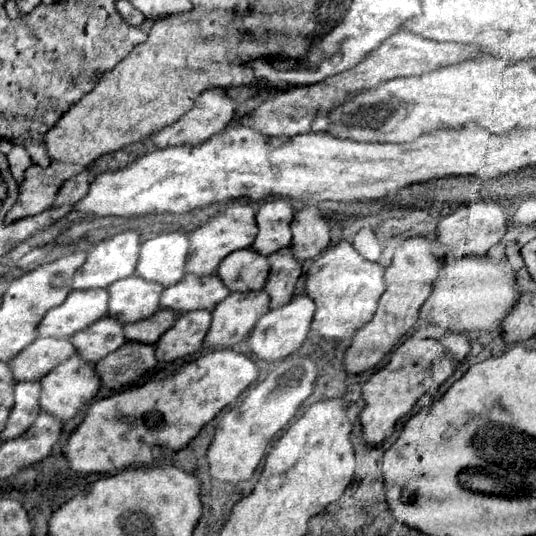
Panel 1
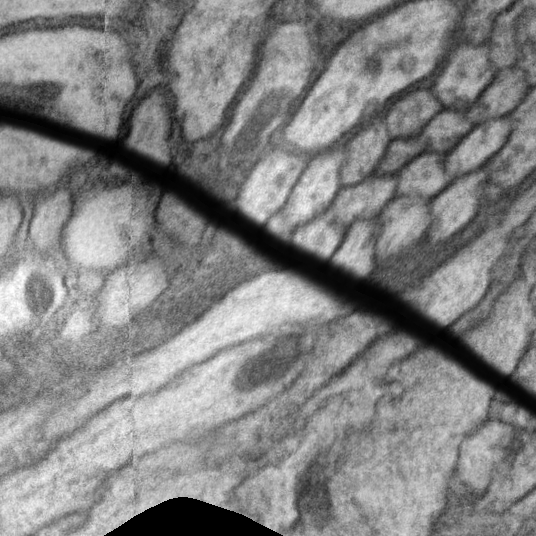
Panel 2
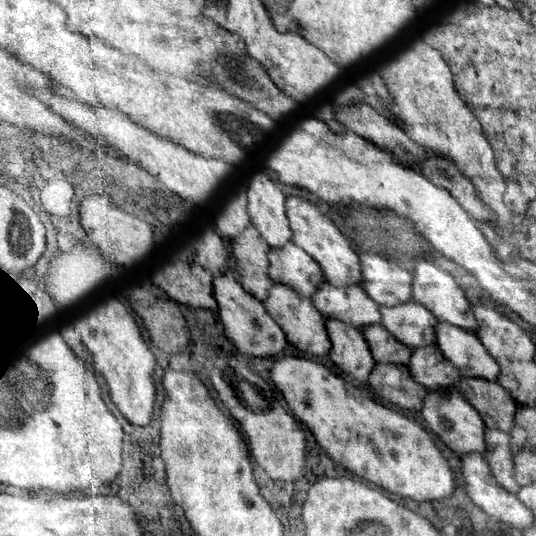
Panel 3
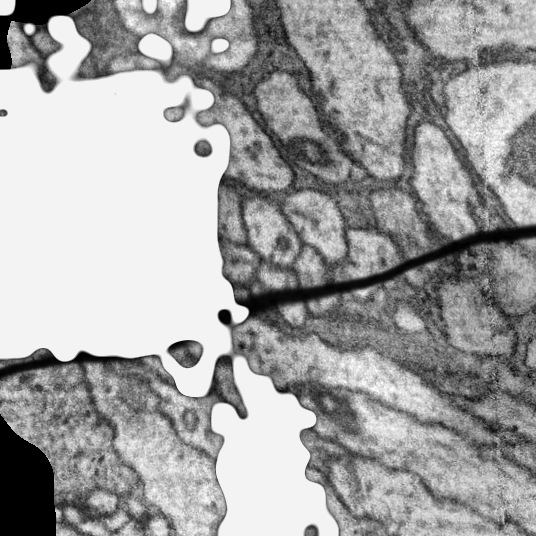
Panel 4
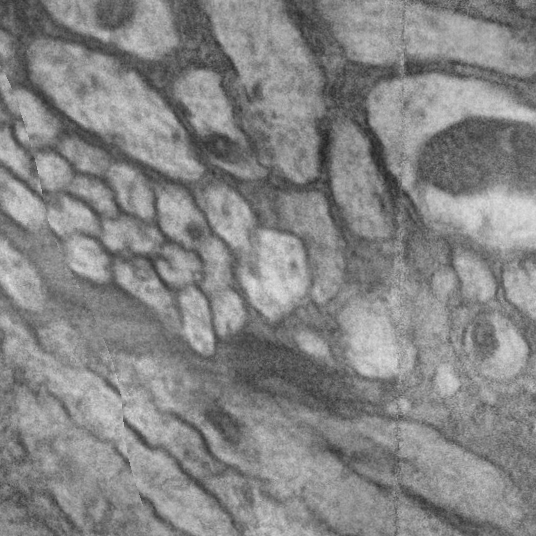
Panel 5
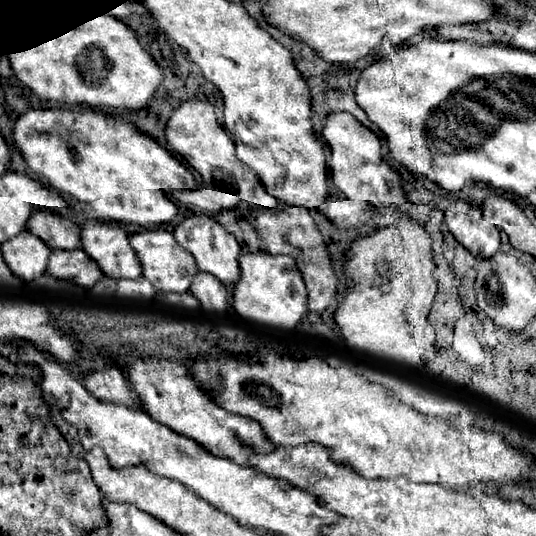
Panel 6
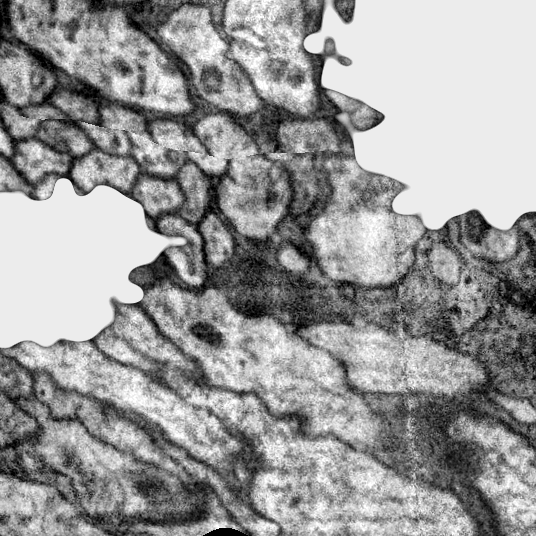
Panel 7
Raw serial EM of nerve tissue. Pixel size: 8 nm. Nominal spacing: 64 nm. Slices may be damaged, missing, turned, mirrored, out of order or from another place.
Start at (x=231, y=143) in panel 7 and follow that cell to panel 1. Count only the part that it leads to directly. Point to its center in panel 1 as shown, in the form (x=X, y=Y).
(x=279, y=332)

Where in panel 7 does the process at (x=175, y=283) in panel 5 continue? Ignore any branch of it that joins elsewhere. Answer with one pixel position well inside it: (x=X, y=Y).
(x=155, y=197)

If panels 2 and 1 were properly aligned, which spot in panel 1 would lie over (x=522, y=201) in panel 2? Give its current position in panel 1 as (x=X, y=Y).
(x=39, y=251)

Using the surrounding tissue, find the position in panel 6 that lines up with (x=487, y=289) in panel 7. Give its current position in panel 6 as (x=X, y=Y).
(x=509, y=349)

